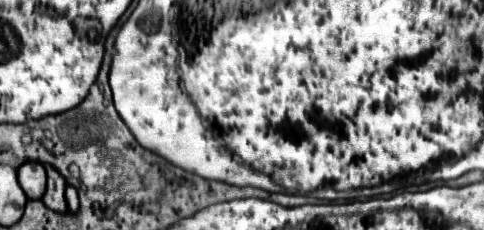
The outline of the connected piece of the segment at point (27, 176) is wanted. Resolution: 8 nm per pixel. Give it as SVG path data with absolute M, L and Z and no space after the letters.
M26 162L18 170L18 184L28 200L40 200L46 192L46 170L40 162Z

